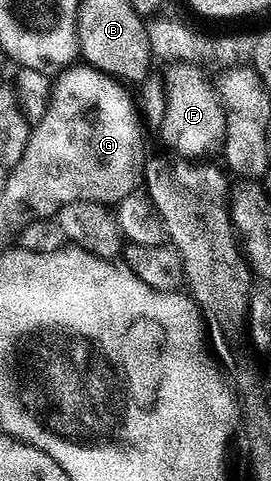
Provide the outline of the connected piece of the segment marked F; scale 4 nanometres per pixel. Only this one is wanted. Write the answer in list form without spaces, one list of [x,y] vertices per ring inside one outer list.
[[[175,61],[165,74],[167,100],[163,106],[163,114],[159,131],[163,139],[172,147],[174,154],[192,161],[202,160],[210,151],[220,150],[225,137],[225,113],[215,92],[214,82],[202,71],[198,62]]]

